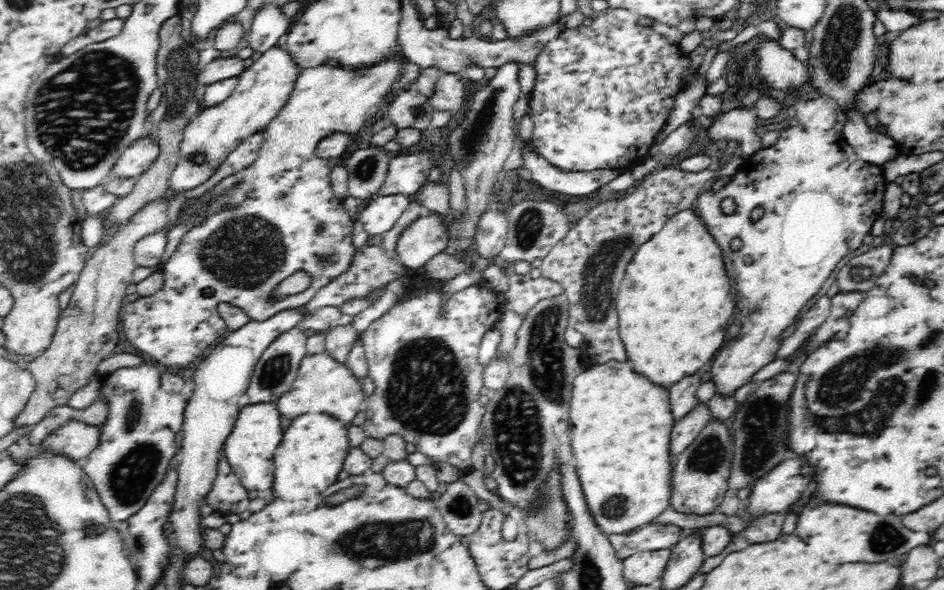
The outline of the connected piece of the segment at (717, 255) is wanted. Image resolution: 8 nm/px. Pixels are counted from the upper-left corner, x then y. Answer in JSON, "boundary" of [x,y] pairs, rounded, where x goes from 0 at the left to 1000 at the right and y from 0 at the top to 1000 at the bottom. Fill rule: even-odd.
{"boundary":[[[732,353],[710,364],[700,388],[676,419],[662,458],[651,512],[657,532],[656,564],[672,631],[676,627],[703,656],[739,631],[750,610],[755,610],[756,600],[763,593],[761,586],[767,583],[769,556],[780,522],[780,505],[769,468],[765,419]]]}

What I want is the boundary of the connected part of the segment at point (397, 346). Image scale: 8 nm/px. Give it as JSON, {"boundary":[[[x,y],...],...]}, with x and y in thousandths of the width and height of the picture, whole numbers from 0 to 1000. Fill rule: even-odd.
{"boundary":[[[464,483],[443,505],[436,505],[432,492],[428,508],[396,542],[381,566],[391,620],[389,634],[396,647],[396,664],[388,675],[385,692],[388,705],[383,724],[390,742],[407,747],[419,736],[430,749],[436,749],[443,766],[461,783],[485,790],[492,803],[500,797],[500,761],[513,746],[510,712],[515,690],[506,680],[512,656],[512,619],[506,612],[506,595],[513,566],[523,556],[534,525],[533,502],[524,498],[525,493],[517,486],[500,483],[470,508]]]}

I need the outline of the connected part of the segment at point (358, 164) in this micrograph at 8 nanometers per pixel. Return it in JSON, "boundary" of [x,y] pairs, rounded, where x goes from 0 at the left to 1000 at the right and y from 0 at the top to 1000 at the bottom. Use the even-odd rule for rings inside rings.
{"boundary":[[[392,246],[365,264],[362,275],[369,290],[369,329],[383,339],[396,336],[412,288],[409,256]]]}

